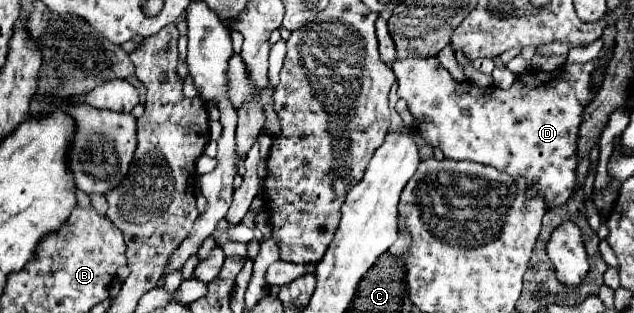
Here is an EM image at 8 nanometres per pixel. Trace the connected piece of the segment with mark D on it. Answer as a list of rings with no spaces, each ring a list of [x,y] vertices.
[[[601,50],[599,56],[585,64],[563,64],[553,72],[523,72],[513,82],[513,88],[501,90],[491,88],[483,94],[469,92],[473,86],[469,82],[453,82],[453,76],[439,64],[437,58],[407,58],[393,62],[393,72],[399,82],[397,94],[407,102],[411,114],[431,114],[433,122],[423,122],[419,126],[419,136],[423,136],[431,146],[441,148],[449,160],[473,160],[479,164],[493,166],[511,176],[521,176],[527,182],[527,196],[541,196],[547,208],[565,204],[573,192],[577,192],[577,138],[579,126],[583,122],[583,110],[595,98],[593,72],[601,68],[603,60],[609,62],[611,52]]]

